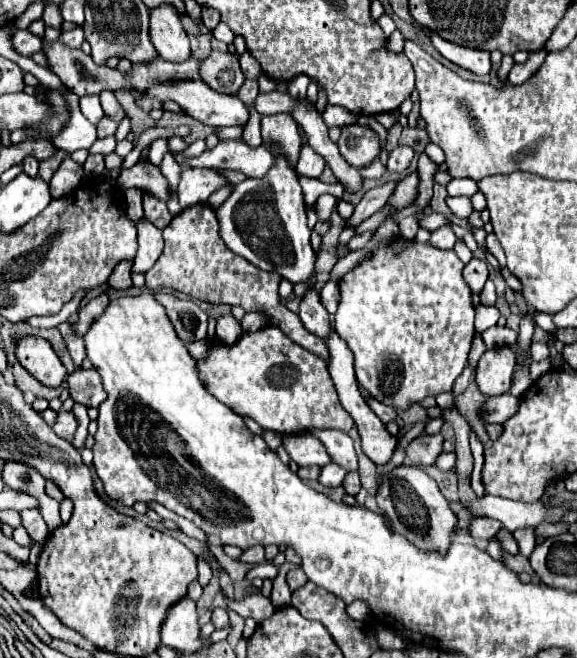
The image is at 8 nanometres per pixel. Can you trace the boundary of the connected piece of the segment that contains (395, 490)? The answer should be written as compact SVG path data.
M413 465L395 467L393 473L379 477L375 499L381 513L391 521L393 531L403 535L417 547L425 551L439 549L441 553L445 553L447 547L451 545L451 533L455 531L457 525L455 513L447 503L447 499L441 495L437 483L423 469Z

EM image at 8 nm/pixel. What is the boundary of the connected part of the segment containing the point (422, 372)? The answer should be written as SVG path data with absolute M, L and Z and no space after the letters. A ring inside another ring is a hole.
M413 239L401 253L397 253L391 243L379 245L357 267L343 275L339 283L341 299L335 313L335 329L355 355L355 375L359 385L367 389L373 399L395 409L407 409L409 403L419 403L427 395L435 397L451 391L453 381L463 373L471 339L475 335L475 307L471 289L461 271L463 263L455 251L443 251L431 243Z

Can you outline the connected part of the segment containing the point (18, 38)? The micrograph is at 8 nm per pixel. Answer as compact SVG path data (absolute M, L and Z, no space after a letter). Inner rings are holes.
M15 31L13 35L13 47L23 57L31 57L33 53L41 51L41 45L43 45L43 39L29 31Z

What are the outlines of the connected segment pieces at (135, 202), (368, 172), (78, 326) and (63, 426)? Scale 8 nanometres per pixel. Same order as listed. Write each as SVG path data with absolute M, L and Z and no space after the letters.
M127 189L123 191L123 203L125 203L125 211L127 215L137 221L143 217L143 207L141 207L141 201L143 201L143 193L139 189Z
M376 158L369 166L361 168L359 171L363 179L377 179L385 173L386 169L386 165Z
M101 293L101 295L93 297L93 299L79 311L79 321L75 323L75 331L81 331L81 335L85 335L85 333L89 331L89 327L93 325L93 321L105 313L107 305L109 305L109 295L107 295L107 293Z
M59 411L59 417L57 417L57 423L53 425L53 431L55 431L61 439L73 441L73 435L75 435L77 427L79 427L79 421L77 421L77 417L75 417L71 411L69 411L69 413Z

